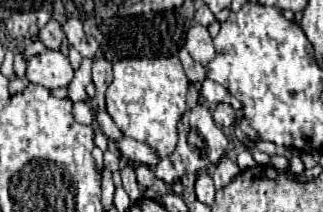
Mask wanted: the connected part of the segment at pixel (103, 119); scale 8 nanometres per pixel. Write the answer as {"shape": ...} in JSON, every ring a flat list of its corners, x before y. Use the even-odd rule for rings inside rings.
{"shape":[[97,110,97,124,99,124,99,128,103,130,103,134,107,136,107,138,111,138,111,140,119,140,119,138,123,138,123,132,115,126,115,122,111,120,111,116,105,112,105,110]]}

